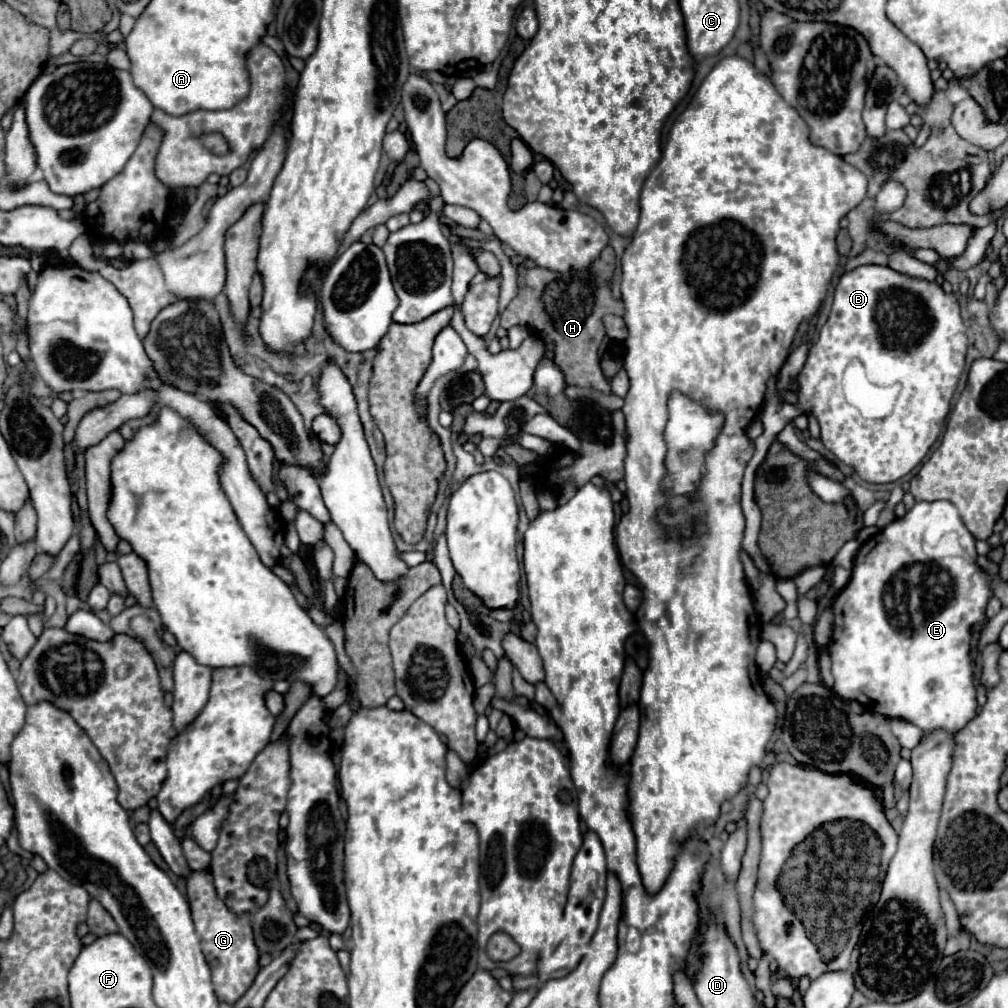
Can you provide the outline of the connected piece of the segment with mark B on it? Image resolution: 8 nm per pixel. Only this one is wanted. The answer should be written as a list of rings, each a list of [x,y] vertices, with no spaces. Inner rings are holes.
[[[863,265],[863,267],[853,269],[853,271],[843,273],[839,277],[839,283],[837,283],[835,293],[833,293],[833,307],[831,307],[829,319],[821,327],[819,341],[811,347],[811,351],[807,355],[807,363],[797,377],[797,383],[799,383],[799,403],[797,405],[805,413],[811,411],[817,417],[817,421],[821,425],[823,445],[839,461],[843,461],[845,465],[851,465],[863,481],[867,481],[867,483],[893,483],[893,481],[905,477],[907,473],[911,473],[925,459],[931,445],[937,441],[937,437],[943,429],[945,417],[949,413],[953,393],[957,391],[961,369],[965,367],[965,355],[967,355],[967,333],[965,333],[963,319],[961,319],[957,295],[947,295],[937,283],[929,283],[923,279],[901,275],[889,267]]]

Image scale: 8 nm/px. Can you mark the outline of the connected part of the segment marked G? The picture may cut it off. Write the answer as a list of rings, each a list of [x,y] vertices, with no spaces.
[[[193,871],[187,877],[187,899],[189,899],[195,929],[201,941],[201,951],[211,969],[215,995],[219,997],[219,1001],[227,1001],[233,1005],[251,987],[255,975],[259,973],[259,965],[257,965],[259,951],[253,943],[249,915],[237,917],[225,907],[225,903],[215,893],[213,877],[209,871]]]

